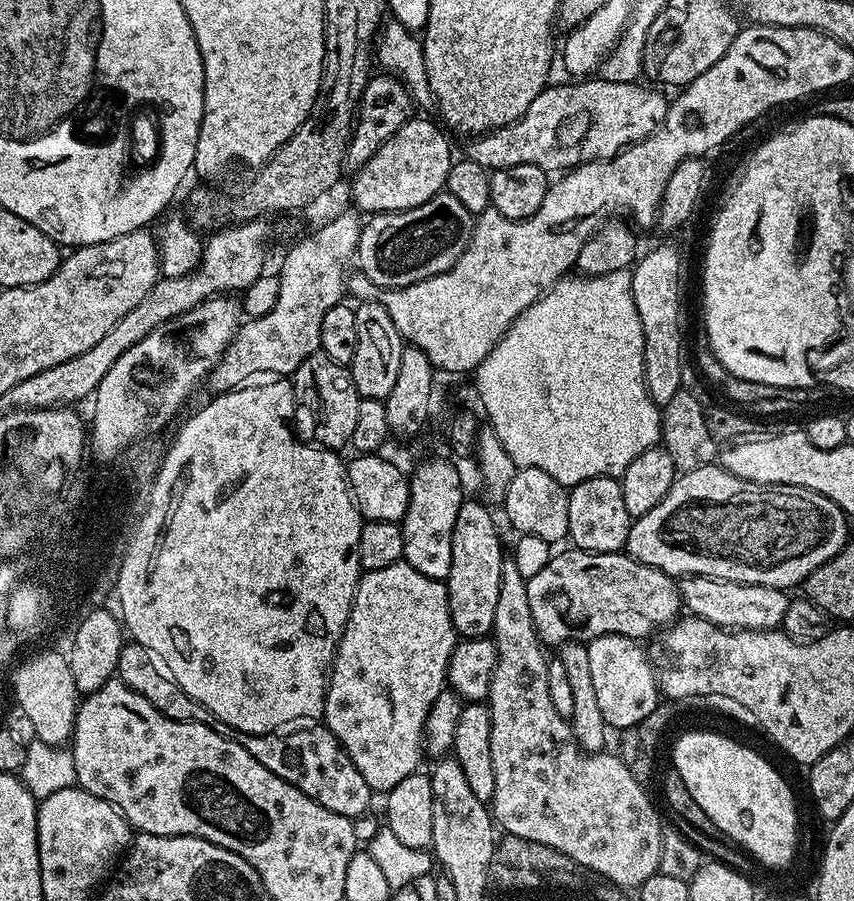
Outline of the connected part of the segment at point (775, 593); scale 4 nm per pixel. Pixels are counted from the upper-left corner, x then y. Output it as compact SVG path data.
M686 576L679 581L680 603L691 615L702 618L719 628L766 632L783 625L788 609L789 593L782 588L739 584L729 580L715 580L709 576Z

